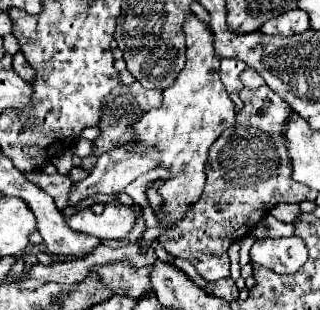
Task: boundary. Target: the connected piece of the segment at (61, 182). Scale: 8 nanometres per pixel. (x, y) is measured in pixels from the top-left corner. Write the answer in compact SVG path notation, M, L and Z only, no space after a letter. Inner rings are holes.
M33 172L33 174L27 174L27 178L33 184L41 186L55 200L55 204L57 204L59 210L63 210L63 208L69 206L67 198L71 194L71 186L75 186L75 182L71 180L71 176L63 176L63 174L49 176L45 172Z

